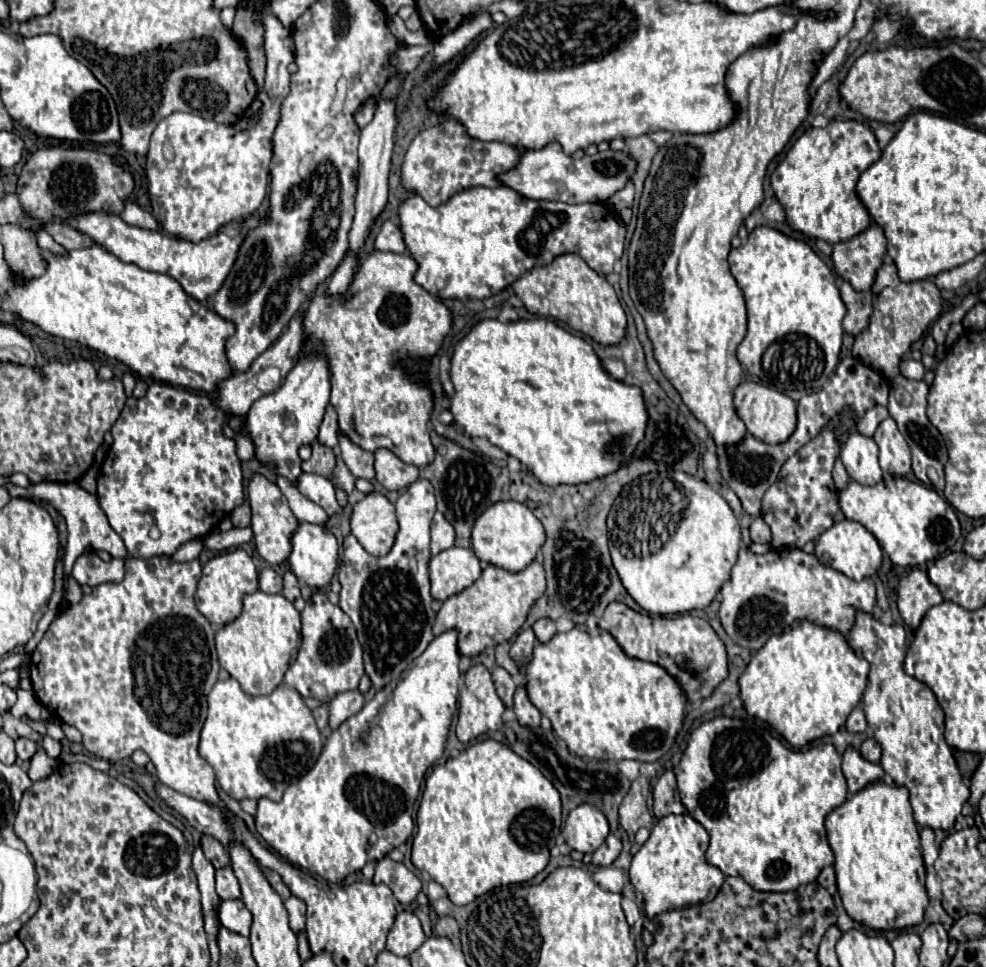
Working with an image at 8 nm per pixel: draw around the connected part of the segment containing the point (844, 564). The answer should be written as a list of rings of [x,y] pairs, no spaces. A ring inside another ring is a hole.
[[[840,520],[836,522],[832,528],[828,528],[818,540],[816,540],[816,552],[818,560],[842,574],[846,574],[852,580],[864,580],[868,576],[872,576],[880,564],[882,564],[882,548],[878,544],[878,540],[874,538],[874,534],[870,530],[866,530],[860,522],[854,520]]]

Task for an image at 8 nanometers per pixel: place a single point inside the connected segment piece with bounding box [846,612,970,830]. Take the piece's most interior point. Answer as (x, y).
(907, 722)

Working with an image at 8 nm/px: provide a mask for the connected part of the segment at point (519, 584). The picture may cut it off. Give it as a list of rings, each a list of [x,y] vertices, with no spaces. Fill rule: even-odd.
[[[532,562],[526,570],[510,574],[502,568],[488,566],[482,570],[482,576],[460,594],[444,600],[442,608],[436,614],[434,636],[440,636],[446,630],[458,632],[458,652],[462,656],[478,656],[488,646],[498,646],[500,642],[508,642],[524,624],[530,606],[544,594],[546,578],[540,562]]]

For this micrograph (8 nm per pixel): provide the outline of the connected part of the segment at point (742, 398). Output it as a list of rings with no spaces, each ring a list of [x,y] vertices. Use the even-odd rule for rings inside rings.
[[[742,382],[734,392],[734,406],[738,416],[744,420],[748,434],[762,442],[768,444],[786,442],[796,430],[796,402],[778,390],[766,388],[756,382]]]

